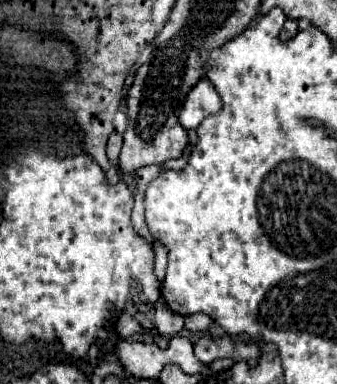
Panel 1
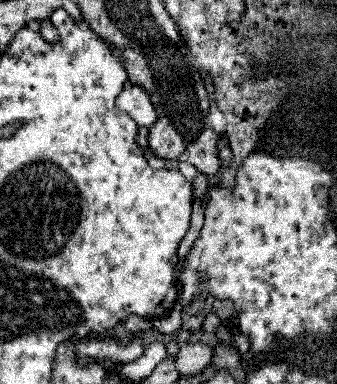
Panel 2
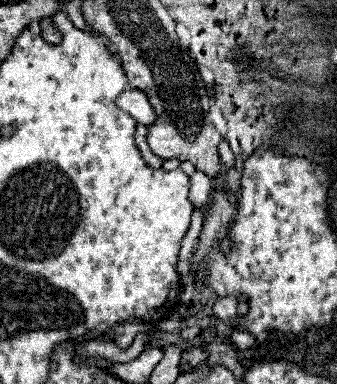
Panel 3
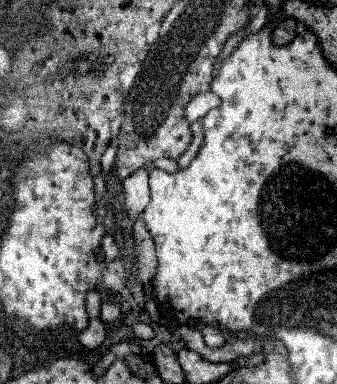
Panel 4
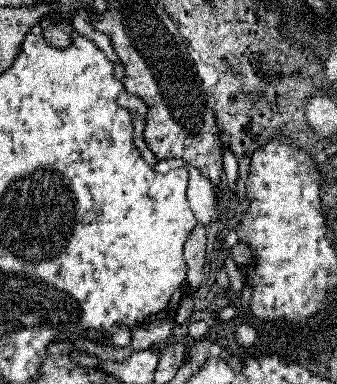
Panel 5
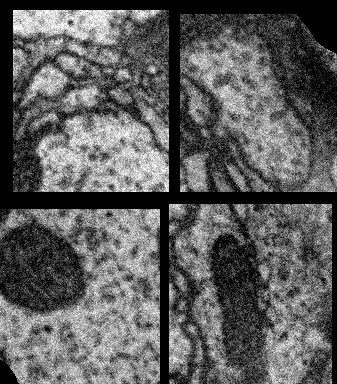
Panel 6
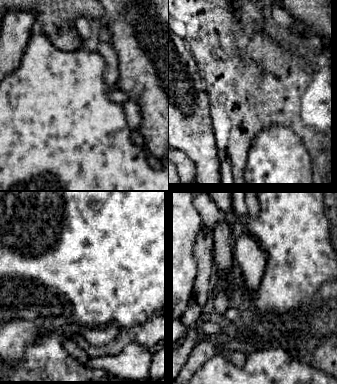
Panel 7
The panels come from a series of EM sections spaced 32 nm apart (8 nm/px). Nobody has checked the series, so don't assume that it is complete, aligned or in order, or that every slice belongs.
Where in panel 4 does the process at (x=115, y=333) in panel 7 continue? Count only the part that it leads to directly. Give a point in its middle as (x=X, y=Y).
(x=212, y=338)

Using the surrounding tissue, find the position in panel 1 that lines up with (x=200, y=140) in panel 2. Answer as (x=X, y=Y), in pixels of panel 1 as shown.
(x=136, y=140)

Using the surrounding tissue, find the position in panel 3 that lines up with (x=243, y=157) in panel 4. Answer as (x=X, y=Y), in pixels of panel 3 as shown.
(x=93, y=157)

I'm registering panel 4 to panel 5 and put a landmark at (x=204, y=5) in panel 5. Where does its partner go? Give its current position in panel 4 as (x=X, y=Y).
(x=132, y=5)

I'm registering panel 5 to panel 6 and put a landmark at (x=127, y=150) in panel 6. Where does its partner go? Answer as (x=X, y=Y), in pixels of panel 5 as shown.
(x=158, y=265)

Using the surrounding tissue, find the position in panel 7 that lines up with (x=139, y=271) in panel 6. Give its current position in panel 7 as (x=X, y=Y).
(x=114, y=151)

